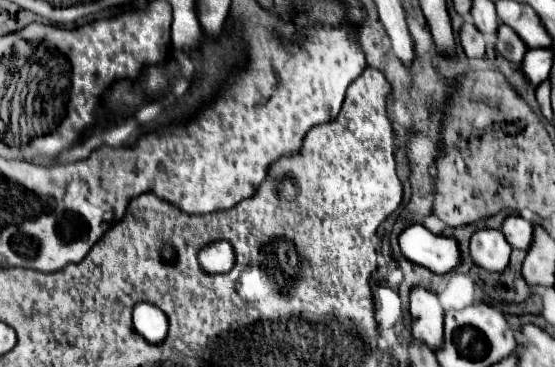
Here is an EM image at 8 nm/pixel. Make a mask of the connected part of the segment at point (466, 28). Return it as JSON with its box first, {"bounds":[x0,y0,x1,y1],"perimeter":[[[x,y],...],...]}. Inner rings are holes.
{"bounds":[459,23,485,59],"perimeter":[[[463,23],[461,31],[459,31],[459,41],[461,41],[461,47],[467,57],[479,57],[479,59],[485,57],[485,41],[475,25]]]}

